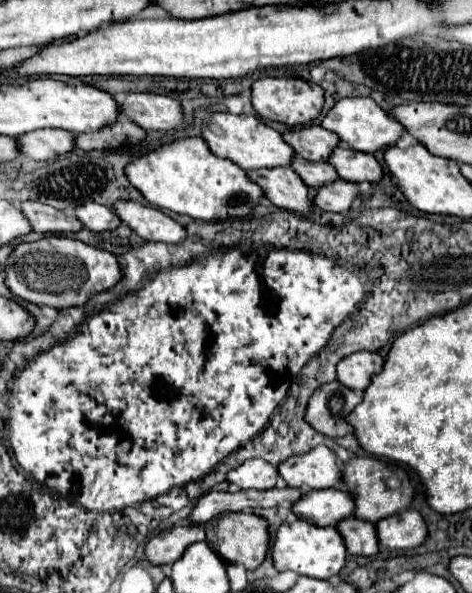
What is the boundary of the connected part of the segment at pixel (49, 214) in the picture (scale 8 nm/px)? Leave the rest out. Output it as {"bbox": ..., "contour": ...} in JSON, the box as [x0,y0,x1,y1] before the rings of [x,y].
{"bbox":[21,202,83,234],"contour":[[[21,202],[21,212],[29,220],[31,228],[39,234],[69,234],[83,228],[83,224],[75,220],[75,216],[65,216],[65,212],[41,202]]]}

